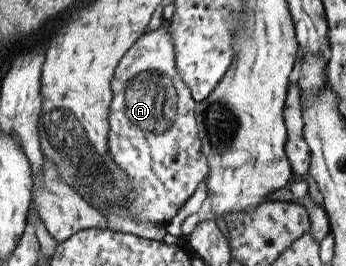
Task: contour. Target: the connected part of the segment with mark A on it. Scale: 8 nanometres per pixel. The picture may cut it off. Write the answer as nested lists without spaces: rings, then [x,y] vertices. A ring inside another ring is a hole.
[[[159,27],[143,33],[121,58],[110,82],[112,101],[108,112],[108,154],[115,165],[127,173],[133,185],[127,198],[128,216],[145,223],[170,222],[208,176],[207,160],[202,153],[196,121],[197,102],[176,71],[173,45],[168,28]]]

